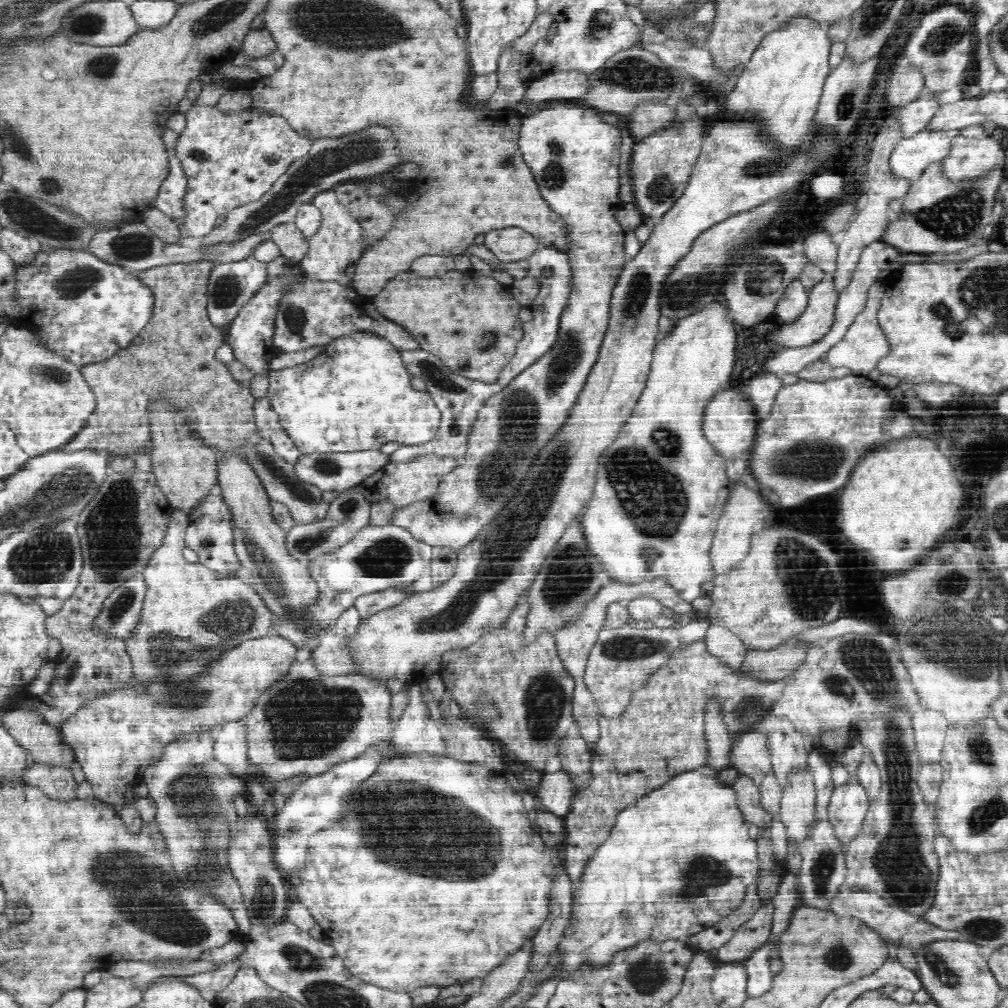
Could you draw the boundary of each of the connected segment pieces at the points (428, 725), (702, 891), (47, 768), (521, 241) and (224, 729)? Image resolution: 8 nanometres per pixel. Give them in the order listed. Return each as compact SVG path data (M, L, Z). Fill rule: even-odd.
M420 681L410 684L408 687L408 706L404 708L402 716L395 722L393 729L393 737L391 742L394 744L394 750L397 755L422 754L438 754L446 755L446 745L444 745L444 733L437 716L430 715L427 705L422 698L422 689Z
M698 768L674 775L658 790L647 794L618 814L616 828L612 828L610 838L596 850L596 858L587 863L578 888L574 888L570 932L562 936L555 948L564 960L560 966L564 976L584 963L590 967L608 965L616 952L642 941L678 941L702 933L733 913L742 904L749 887L755 884L759 872L756 839L750 834L734 790L725 779L707 776Z
M29 761L22 778L24 783L37 786L50 798L56 798L58 801L70 802L77 798L75 791L77 782L70 767L36 764Z
M517 226L489 230L483 245L502 263L527 259L540 246L539 240Z
M240 721L226 722L214 730L213 736L216 760L234 775L242 777L248 766L246 726Z

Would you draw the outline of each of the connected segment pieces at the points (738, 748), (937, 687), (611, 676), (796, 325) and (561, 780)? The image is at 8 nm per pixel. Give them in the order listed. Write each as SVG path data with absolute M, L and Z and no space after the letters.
M752 730L746 734L740 734L740 738L732 748L732 768L734 773L740 770L750 778L773 772L770 747L764 733Z
M906 660L912 682L922 694L922 702L930 710L942 712L946 718L952 718L952 724L968 726L970 722L978 722L978 718L986 718L990 704L1000 696L1000 674L992 672L990 678L978 680L978 678L964 678L960 674L954 674L942 664L930 662L930 660Z
M694 618L685 625L669 628L638 628L633 625L602 627L598 640L590 651L585 670L585 683L590 689L594 702L604 718L618 718L630 703L630 696L646 686L650 676L660 670L673 656L674 650L705 638L710 622Z
M825 273L822 280L811 287L806 310L794 322L784 324L778 330L776 342L791 349L820 341L833 325L838 296L833 275Z
M560 769L552 773L542 773L541 783L537 790L537 801L542 810L564 817L570 812L572 798L574 798L576 786L572 782L572 776Z

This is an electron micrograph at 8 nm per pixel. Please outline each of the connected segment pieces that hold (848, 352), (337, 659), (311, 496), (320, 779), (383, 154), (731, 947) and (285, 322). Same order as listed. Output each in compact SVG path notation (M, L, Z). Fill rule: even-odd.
M874 282L874 284L870 286L864 310L862 310L862 312L856 316L856 320L850 324L848 330L846 330L846 334L844 334L844 338L842 338L836 346L832 346L832 348L828 350L826 360L832 366L836 368L848 367L854 375L863 375L866 377L876 369L878 360L884 358L884 356L890 352L888 338L884 336L878 324L878 308L880 307L883 291L884 287L880 282Z
M347 607L338 616L338 620L333 625L330 625L325 632L320 634L317 638L318 645L313 648L311 658L322 674L328 675L342 675L342 674L358 674L358 665L354 664L351 657L350 649L346 649L346 638L350 634L354 634L354 630L358 630L361 616L359 612L353 607Z
M201 260L189 263L172 263L166 266L154 266L154 268L148 268L148 270L136 270L133 272L133 274L138 277L138 280L142 281L142 284L146 285L148 289L154 293L154 310L152 310L150 320L148 320L146 326L144 326L144 328L142 328L142 330L139 332L139 335L142 337L142 342L140 344L131 343L126 348L118 350L114 356L111 356L104 361L100 361L82 368L81 372L83 378L86 380L87 385L90 386L91 391L94 392L95 396L97 397L96 410L94 410L94 413L89 416L88 422L85 424L79 434L70 443L67 443L63 448L60 448L60 450L74 452L76 450L95 449L100 452L106 450L120 455L148 453L151 450L151 434L148 428L147 420L148 415L151 414L151 412L149 412L149 407L151 406L151 403L154 403L155 401L166 399L166 401L168 401L168 403L170 403L170 405L172 405L172 407L174 407L174 409L176 409L180 415L187 418L187 426L191 428L192 433L194 433L194 435L196 435L200 441L204 441L208 447L212 447L212 449L218 452L218 455L230 455L232 452L241 454L241 457L245 458L245 461L253 467L253 471L258 475L258 478L261 480L261 483L263 484L263 487L269 496L269 500L285 505L291 513L295 523L308 524L316 521L322 521L324 518L326 518L326 514L328 514L330 506L330 503L325 502L324 498L322 498L323 490L320 490L317 486L311 485L310 483L300 481L299 478L295 476L294 465L286 462L285 458L282 458L280 455L276 454L271 445L262 439L262 436L259 434L259 428L255 422L253 410L256 401L252 396L252 393L250 393L250 389L247 386L234 381L234 376L230 375L230 368L227 366L227 364L220 363L220 361L214 357L216 350L218 350L218 348L220 348L220 346L225 343L224 337L222 337L222 330L210 322L209 314L207 313L206 292L209 275L214 266L216 266L215 262Z
M370 746L356 758L335 764L326 774L308 776L307 779L303 779L298 788L295 788L288 797L285 805L278 810L278 816L275 816L271 827L274 861L280 871L286 876L301 874L302 866L306 866L306 846L310 842L310 836L334 824L334 818L338 818L338 814L346 810L346 796L352 794L356 786L360 786L364 780L370 778L376 772L375 766L382 760L382 756L373 746Z
M370 126L338 138L314 140L306 157L291 164L288 173L278 179L262 198L230 210L223 217L223 223L204 237L201 246L238 242L260 232L272 231L278 225L289 225L300 206L304 202L311 202L318 193L333 189L345 181L392 172L396 164L402 164L402 158L398 158L398 152L394 150L394 146L396 146L394 134L384 126Z
M764 905L756 910L754 917L740 927L729 941L718 949L718 960L723 963L745 961L768 940L774 912L772 905Z
M282 255L268 262L267 271L270 281L277 280L278 277L286 277L290 281L286 294L282 294L282 300L278 302L275 315L272 343L276 350L298 352L312 346L328 345L342 335L355 331L369 331L370 334L381 335L400 352L420 349L418 341L406 329L380 315L374 305L368 306L368 299L360 296L350 286L334 281L320 282L310 279L302 271L300 262L293 262Z

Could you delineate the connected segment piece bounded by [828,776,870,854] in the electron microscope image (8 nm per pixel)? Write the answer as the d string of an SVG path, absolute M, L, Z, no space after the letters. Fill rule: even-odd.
M851 776L848 784L835 787L832 793L828 820L833 824L835 837L845 854L848 844L854 840L865 820L869 804L865 788L859 783L857 776Z

